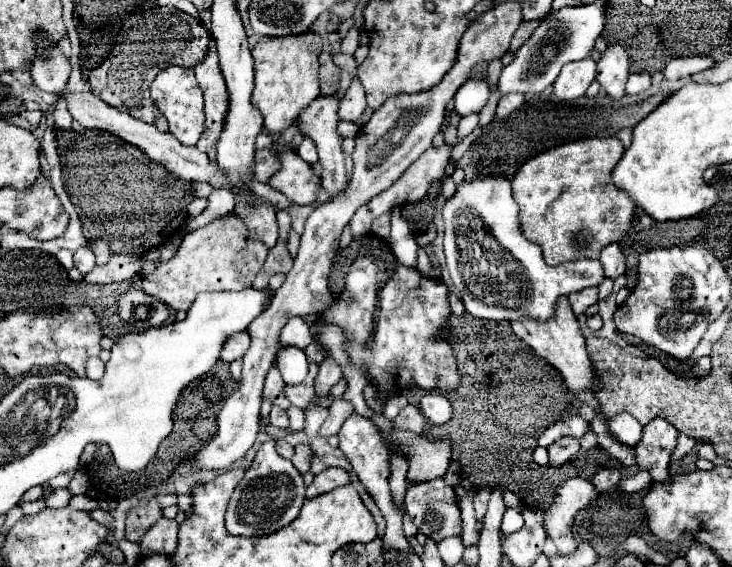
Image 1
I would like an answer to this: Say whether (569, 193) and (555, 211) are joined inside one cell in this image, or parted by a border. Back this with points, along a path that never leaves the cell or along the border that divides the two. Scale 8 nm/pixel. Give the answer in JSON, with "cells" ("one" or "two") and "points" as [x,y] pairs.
{"cells":"one","points":[[566,204]]}

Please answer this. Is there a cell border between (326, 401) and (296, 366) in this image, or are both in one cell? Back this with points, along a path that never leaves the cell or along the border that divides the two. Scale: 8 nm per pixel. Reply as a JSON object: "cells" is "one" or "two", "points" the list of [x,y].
{"cells":"two","points":[[285,386],[296,386],[300,383],[303,383],[306,380],[307,374],[309,373],[309,363]]}

